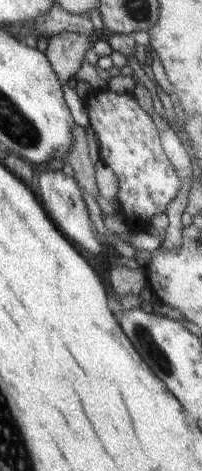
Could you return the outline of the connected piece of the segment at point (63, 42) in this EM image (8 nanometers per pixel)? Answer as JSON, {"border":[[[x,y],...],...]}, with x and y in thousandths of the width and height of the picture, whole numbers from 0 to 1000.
{"border":[[[332,66],[238,81],[238,100],[218,113],[307,178],[386,157],[421,130],[421,113],[446,108],[460,89],[455,74]]]}

